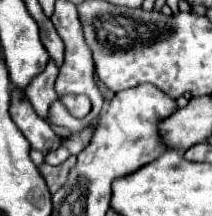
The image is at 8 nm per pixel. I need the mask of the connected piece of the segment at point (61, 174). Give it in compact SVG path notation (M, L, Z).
M70 156L66 162L62 162L58 166L50 166L50 164L38 166L38 170L40 170L42 178L46 180L46 184L48 184L48 188L50 188L52 194L64 184L64 178L68 176L68 170L74 166L74 162L76 162L76 156Z

